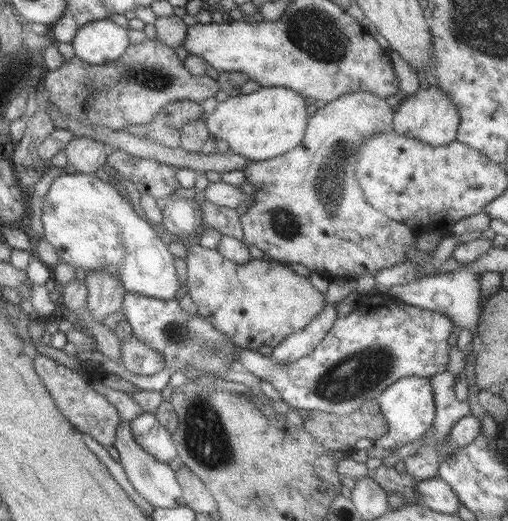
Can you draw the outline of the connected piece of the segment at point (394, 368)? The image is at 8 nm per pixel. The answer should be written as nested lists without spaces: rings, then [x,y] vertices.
[[[399,304],[397,308],[386,305],[357,306],[344,317],[337,317],[325,336],[314,349],[303,358],[289,365],[275,365],[255,350],[235,348],[233,366],[243,368],[261,380],[268,382],[279,393],[283,402],[291,409],[322,411],[335,415],[349,415],[359,409],[365,401],[377,399],[379,394],[393,382],[404,377],[431,377],[447,371],[447,337],[451,331],[460,331],[450,318],[432,310],[423,310],[408,304]]]

